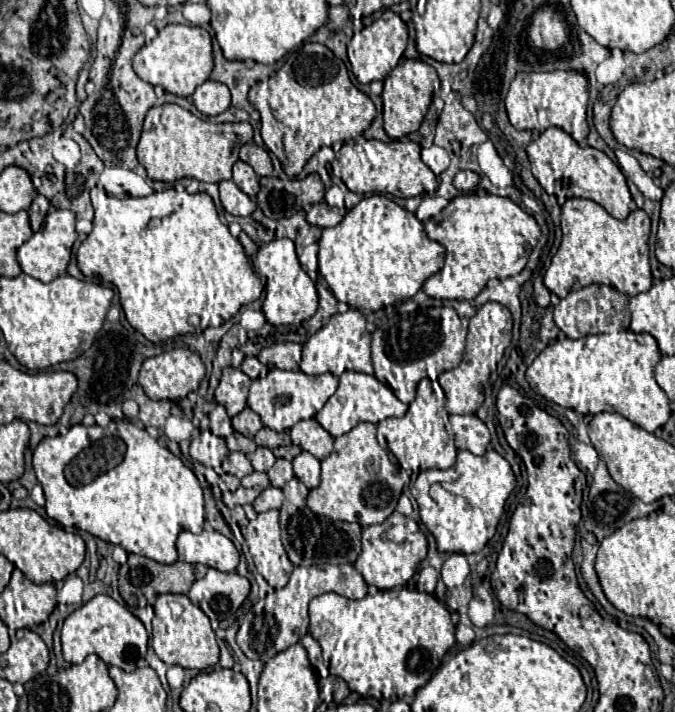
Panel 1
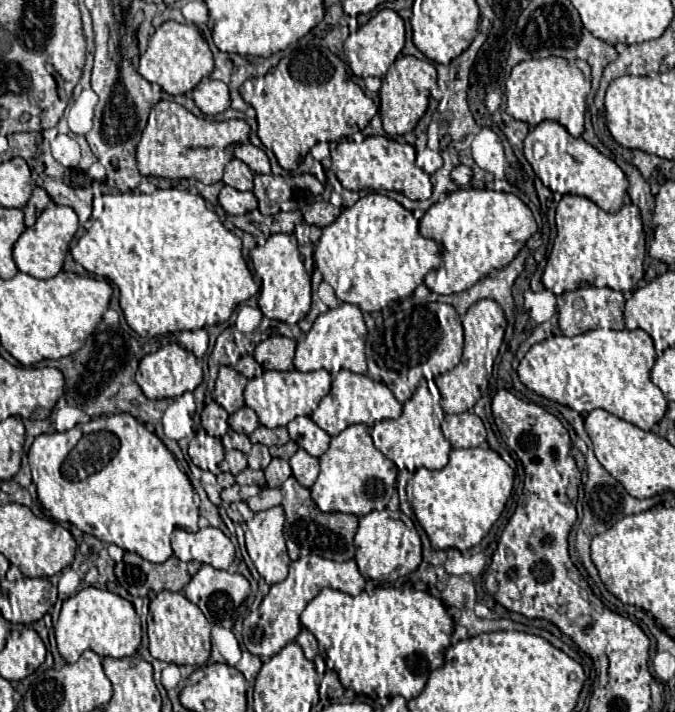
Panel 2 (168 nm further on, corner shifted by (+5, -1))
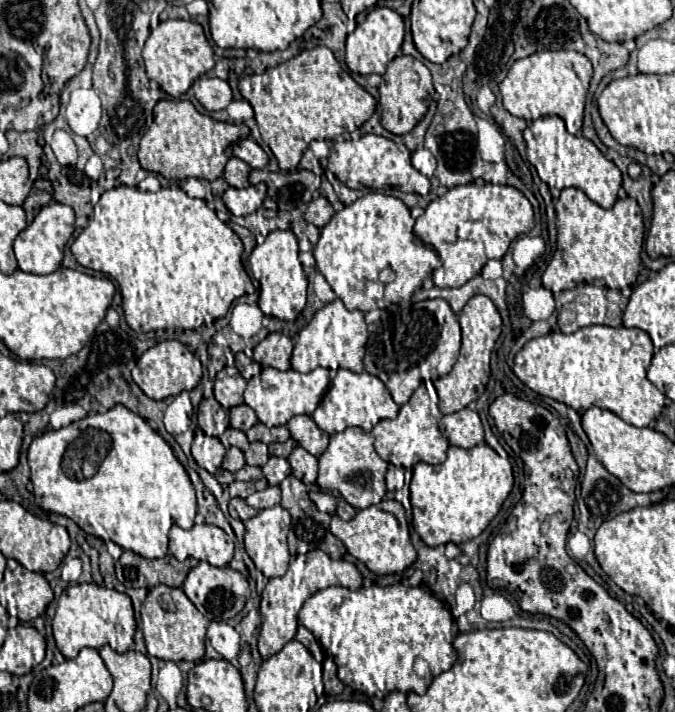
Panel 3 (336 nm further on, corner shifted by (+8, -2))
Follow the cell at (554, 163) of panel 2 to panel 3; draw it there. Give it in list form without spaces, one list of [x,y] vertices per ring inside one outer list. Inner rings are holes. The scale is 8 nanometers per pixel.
[[[546,116],[530,122],[524,130],[528,162],[538,170],[538,176],[562,190],[562,188],[578,188],[582,190],[592,202],[600,204],[602,208],[612,208],[616,202],[616,192],[622,186],[622,174],[614,162],[606,160],[606,156],[584,136],[568,134],[564,120],[558,116]]]

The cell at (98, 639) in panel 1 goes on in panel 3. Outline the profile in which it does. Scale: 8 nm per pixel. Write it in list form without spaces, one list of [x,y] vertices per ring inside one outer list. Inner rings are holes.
[[[74,584],[68,586],[56,608],[56,616],[52,622],[54,638],[58,650],[66,658],[76,658],[82,648],[96,648],[100,650],[102,646],[110,646],[116,652],[128,652],[134,644],[134,634],[136,634],[136,620],[134,620],[134,608],[132,602],[126,594],[100,588],[96,584]]]

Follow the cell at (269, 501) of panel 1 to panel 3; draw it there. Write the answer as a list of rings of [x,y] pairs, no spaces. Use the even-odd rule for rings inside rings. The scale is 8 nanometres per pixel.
[[[268,486],[262,492],[254,492],[252,496],[246,498],[246,504],[256,508],[256,510],[264,510],[264,508],[276,506],[276,504],[280,504],[280,488],[278,486]]]

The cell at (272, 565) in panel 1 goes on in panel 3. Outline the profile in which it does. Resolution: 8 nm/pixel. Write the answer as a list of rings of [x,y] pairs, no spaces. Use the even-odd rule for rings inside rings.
[[[282,506],[260,510],[254,518],[244,522],[246,552],[256,568],[266,578],[284,576],[288,570],[288,546],[286,534],[290,526],[290,514]]]

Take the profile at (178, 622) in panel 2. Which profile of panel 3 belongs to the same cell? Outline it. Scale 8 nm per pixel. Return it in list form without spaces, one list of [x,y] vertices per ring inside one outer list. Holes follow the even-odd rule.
[[[158,584],[148,590],[148,598],[141,610],[141,630],[150,656],[172,662],[200,662],[204,658],[204,642],[208,620],[198,612],[198,608],[186,598],[180,588],[168,588]]]

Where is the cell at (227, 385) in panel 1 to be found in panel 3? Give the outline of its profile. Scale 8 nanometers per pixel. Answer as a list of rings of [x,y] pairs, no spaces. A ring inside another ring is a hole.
[[[226,366],[214,378],[214,396],[226,410],[244,402],[242,400],[244,388],[246,388],[246,380],[240,376],[240,372],[236,368]]]

